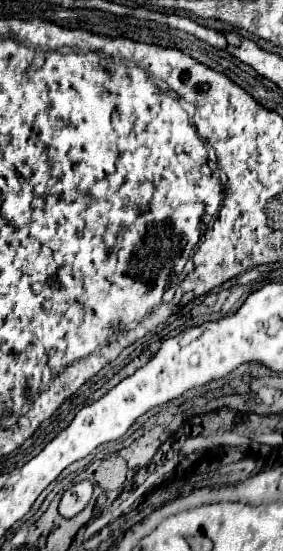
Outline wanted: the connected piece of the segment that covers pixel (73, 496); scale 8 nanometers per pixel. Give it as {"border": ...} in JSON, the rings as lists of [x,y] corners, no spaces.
{"border":[[[82,481],[82,483],[76,483],[74,487],[70,487],[62,499],[60,499],[60,505],[58,505],[58,513],[64,517],[64,519],[72,519],[76,517],[90,501],[92,497],[92,483],[90,481]]]}

